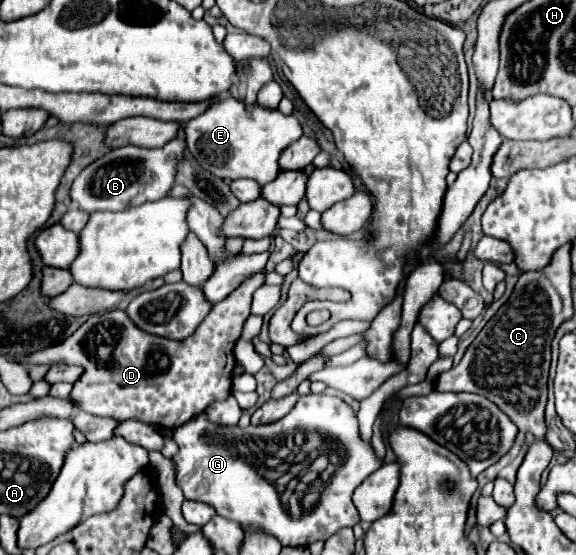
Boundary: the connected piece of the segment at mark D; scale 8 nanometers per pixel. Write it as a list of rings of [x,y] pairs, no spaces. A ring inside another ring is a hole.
[[[264,272],[258,276],[250,276],[250,280],[242,282],[226,300],[212,306],[210,314],[204,318],[204,322],[194,330],[192,336],[188,336],[182,342],[168,340],[150,332],[140,330],[124,310],[108,310],[90,316],[70,338],[66,338],[62,344],[56,344],[54,348],[38,350],[30,356],[26,356],[24,364],[78,364],[84,368],[82,376],[74,382],[70,398],[76,402],[80,410],[96,414],[96,416],[110,416],[116,420],[140,420],[146,424],[162,426],[162,428],[176,428],[178,424],[186,424],[188,420],[202,414],[210,404],[224,402],[230,396],[232,388],[232,370],[236,364],[234,358],[234,344],[240,336],[242,324],[250,314],[250,302],[254,290],[258,290],[264,284]]]

